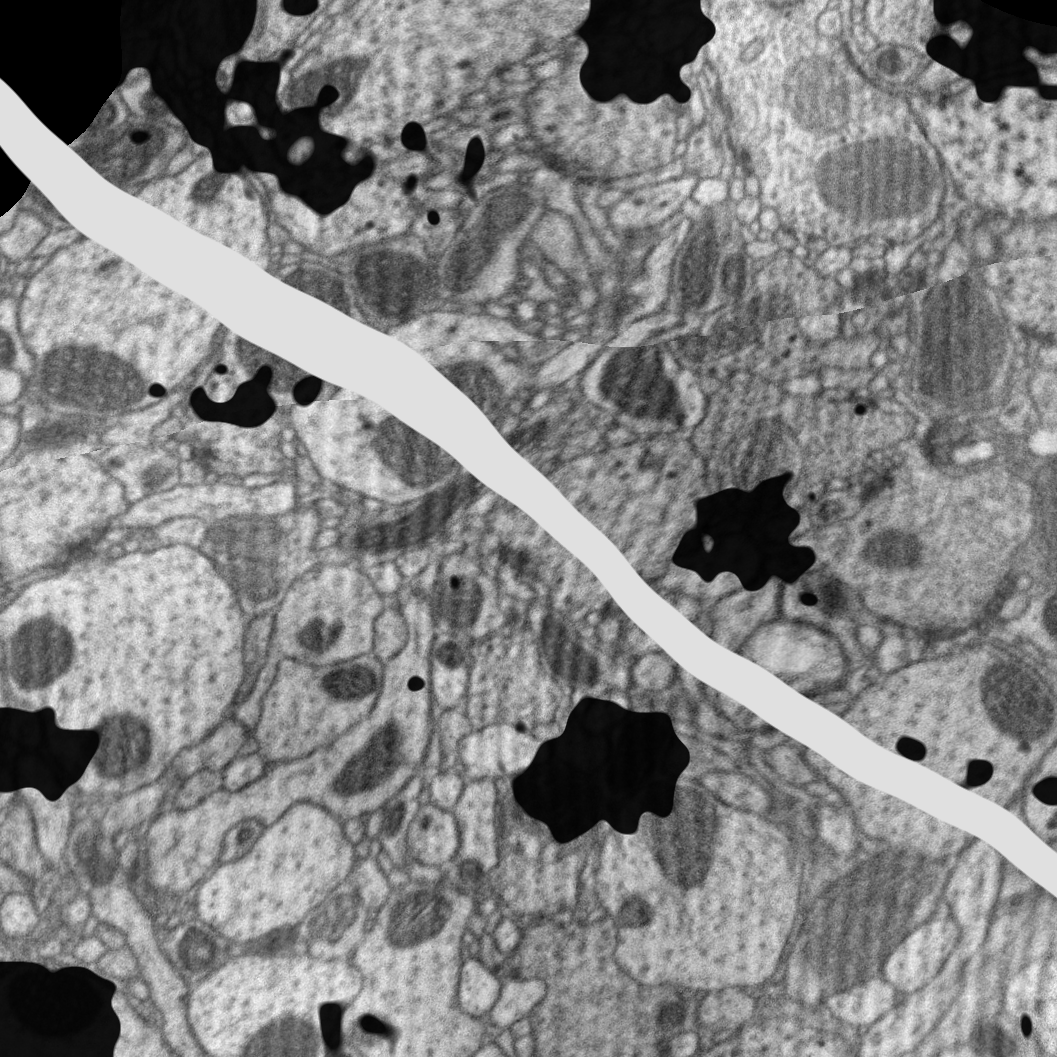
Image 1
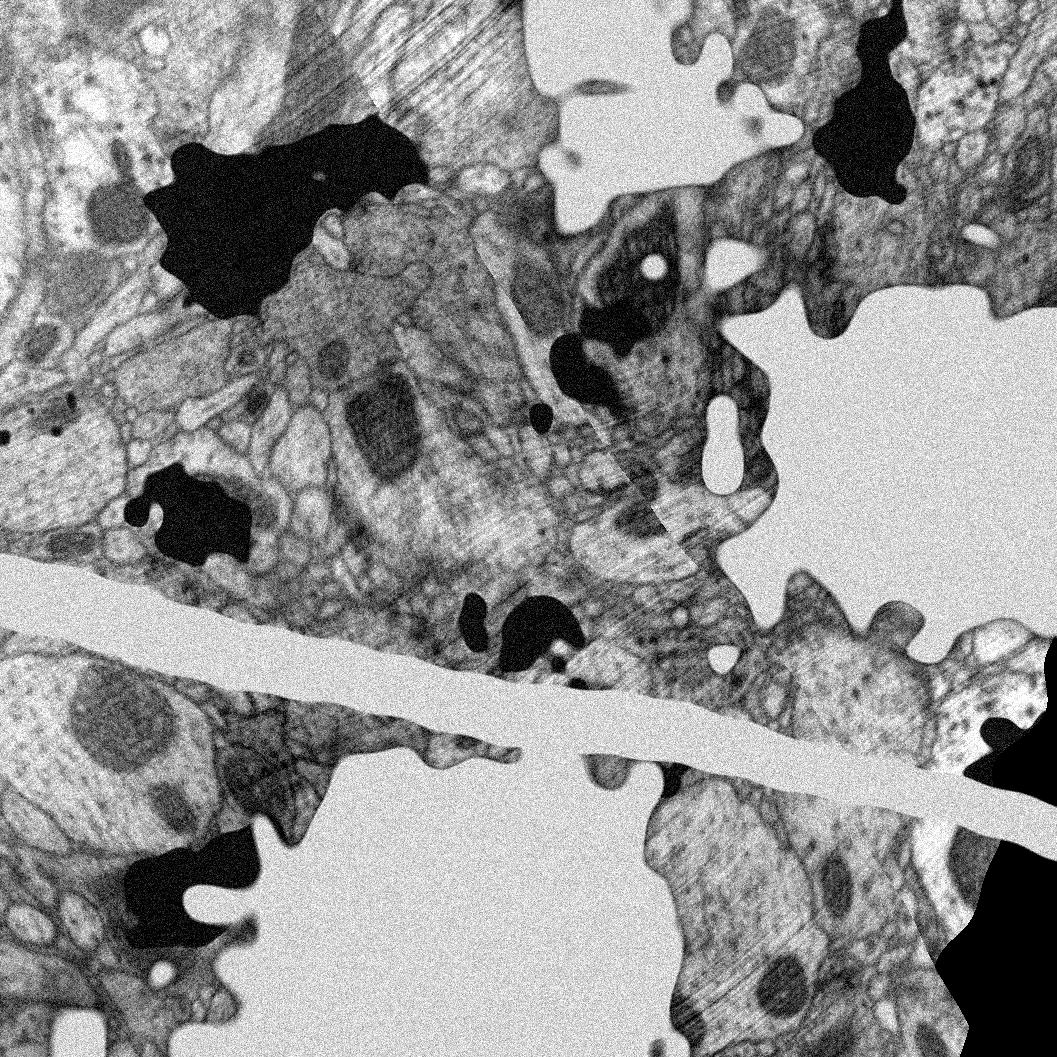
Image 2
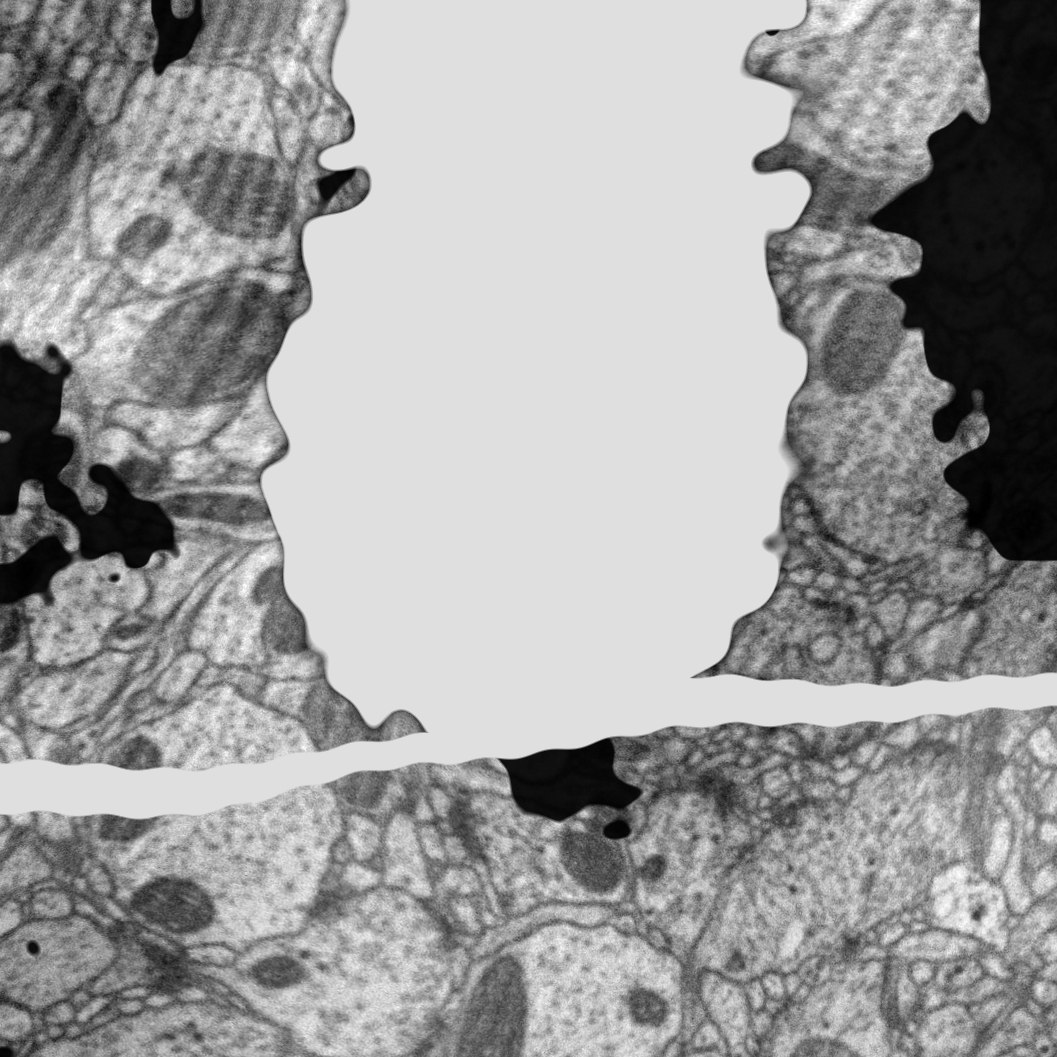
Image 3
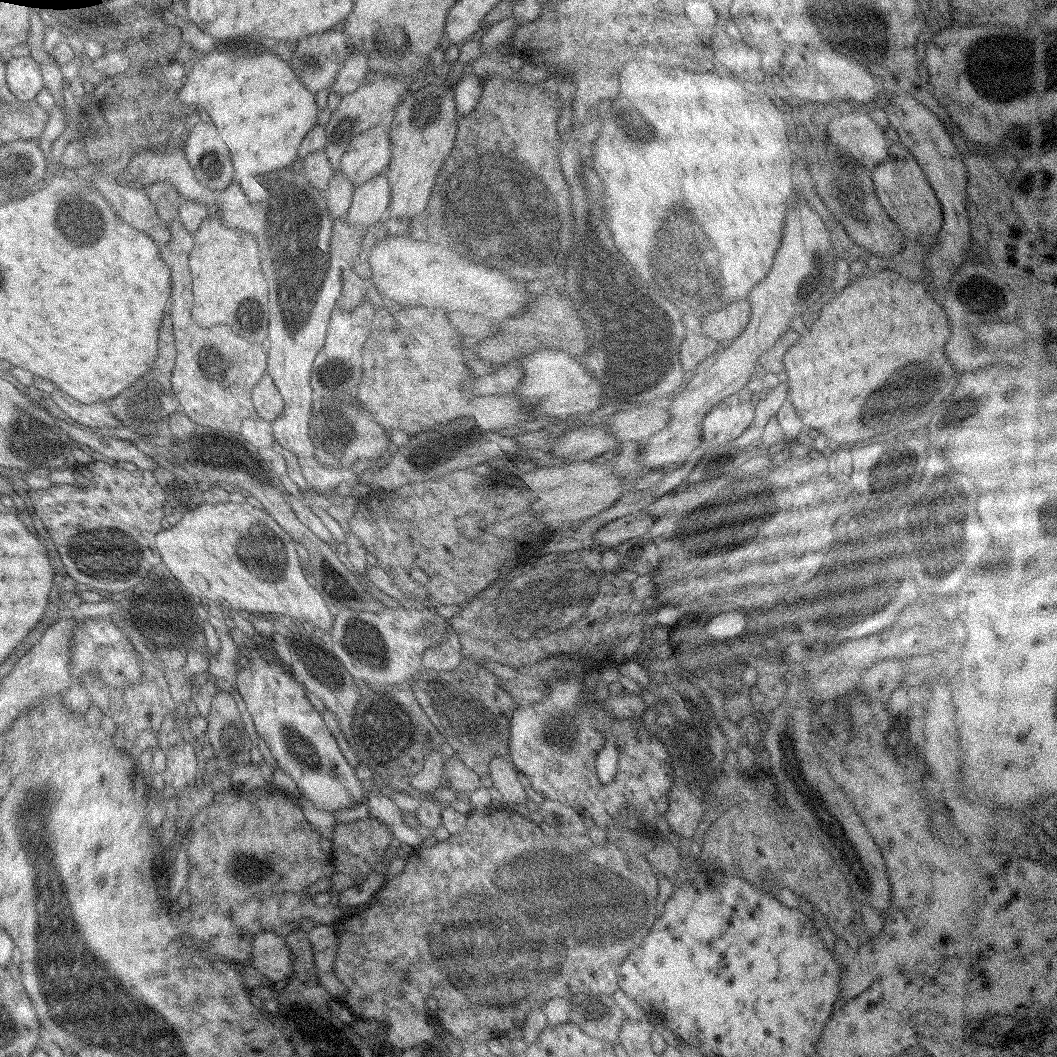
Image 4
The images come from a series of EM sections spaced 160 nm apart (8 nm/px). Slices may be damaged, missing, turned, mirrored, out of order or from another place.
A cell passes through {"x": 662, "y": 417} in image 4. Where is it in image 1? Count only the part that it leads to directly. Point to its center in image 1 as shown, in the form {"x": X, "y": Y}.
{"x": 652, "y": 671}

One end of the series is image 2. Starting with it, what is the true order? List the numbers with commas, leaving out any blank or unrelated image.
2, 3, 1, 4

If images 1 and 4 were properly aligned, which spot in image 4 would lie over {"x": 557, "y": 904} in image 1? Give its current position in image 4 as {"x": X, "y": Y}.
{"x": 540, "y": 101}

